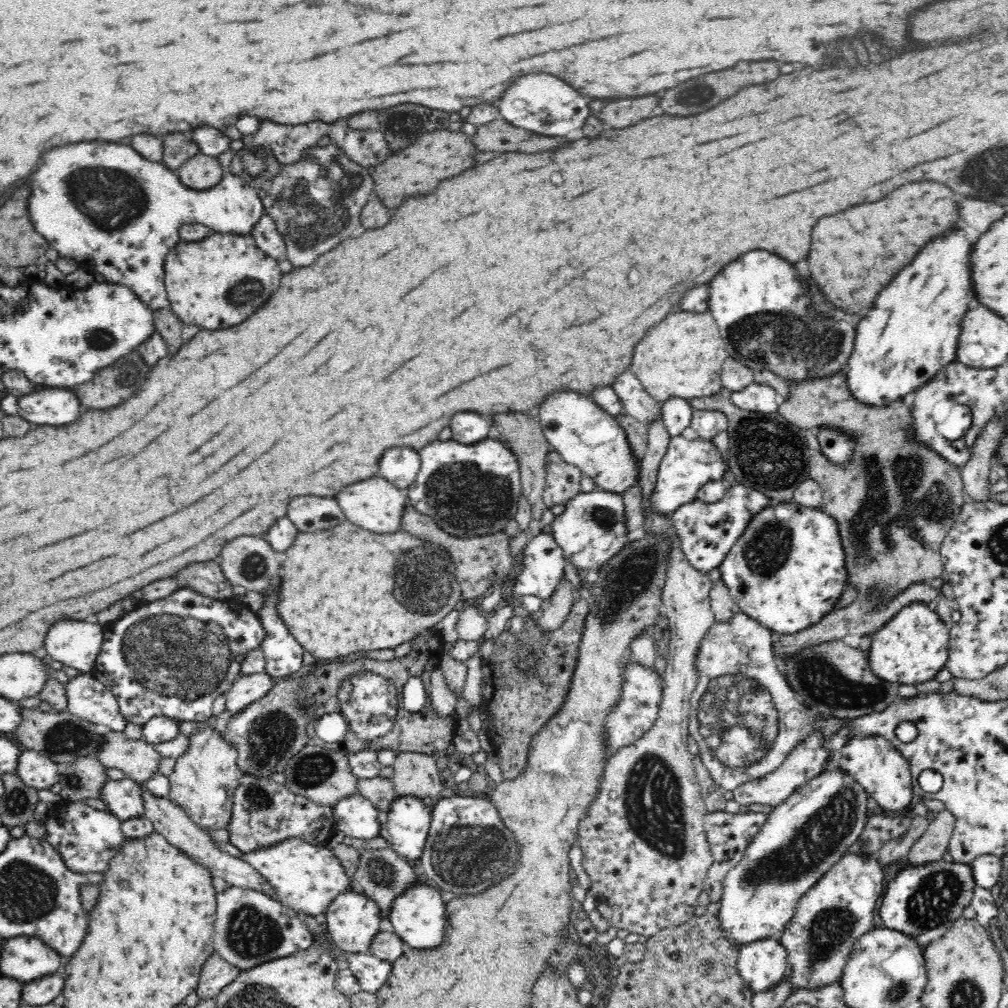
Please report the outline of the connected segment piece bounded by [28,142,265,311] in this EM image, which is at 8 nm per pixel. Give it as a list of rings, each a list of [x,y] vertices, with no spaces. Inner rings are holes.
[[[78,142],[78,144],[60,146],[60,148],[54,148],[54,150],[46,152],[46,154],[42,156],[42,160],[40,160],[38,170],[30,176],[30,188],[32,188],[32,194],[30,194],[30,198],[28,198],[28,214],[32,226],[34,226],[38,234],[41,234],[48,241],[48,244],[54,248],[54,250],[58,251],[60,257],[68,256],[68,258],[74,258],[79,268],[90,273],[98,272],[108,283],[127,286],[132,292],[135,292],[139,296],[139,299],[142,300],[146,306],[149,306],[154,311],[168,306],[168,295],[164,280],[164,263],[166,255],[170,252],[171,248],[174,248],[181,241],[179,235],[180,225],[198,223],[212,228],[214,232],[220,232],[220,234],[240,234],[240,236],[246,236],[246,234],[252,232],[254,224],[256,224],[265,213],[262,199],[258,197],[257,193],[258,184],[252,182],[247,177],[228,172],[225,173],[220,182],[215,184],[212,188],[194,190],[184,186],[177,173],[166,167],[162,162],[146,160],[139,152],[132,150],[130,146],[112,144],[112,142],[110,142],[110,144],[108,144],[108,142]]]

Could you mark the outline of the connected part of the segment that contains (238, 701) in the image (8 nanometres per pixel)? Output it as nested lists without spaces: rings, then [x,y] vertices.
[[[266,672],[244,675],[226,693],[226,708],[235,715],[250,703],[260,700],[272,690],[274,678]]]

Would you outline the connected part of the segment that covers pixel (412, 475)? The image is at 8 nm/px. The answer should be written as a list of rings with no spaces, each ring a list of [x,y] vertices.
[[[388,448],[380,458],[380,477],[396,488],[408,488],[416,480],[421,460],[410,448]]]

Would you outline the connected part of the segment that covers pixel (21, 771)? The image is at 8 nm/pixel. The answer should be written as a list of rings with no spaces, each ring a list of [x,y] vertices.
[[[25,750],[20,753],[15,773],[26,786],[37,790],[50,790],[59,783],[60,766],[46,755],[35,751]]]

